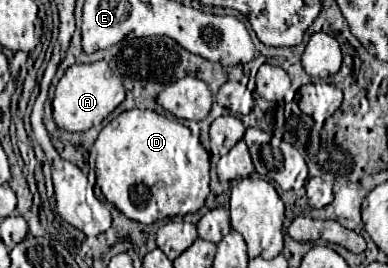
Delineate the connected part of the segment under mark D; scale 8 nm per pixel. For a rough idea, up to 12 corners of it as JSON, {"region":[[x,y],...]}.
{"region":[[130,109],[102,127],[96,183],[138,223],[196,213],[208,151]]}

